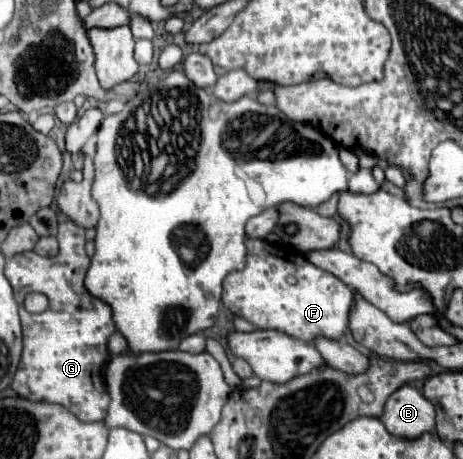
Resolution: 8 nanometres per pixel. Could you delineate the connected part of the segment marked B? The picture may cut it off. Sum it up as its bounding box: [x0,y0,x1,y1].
[381,384,435,440]

